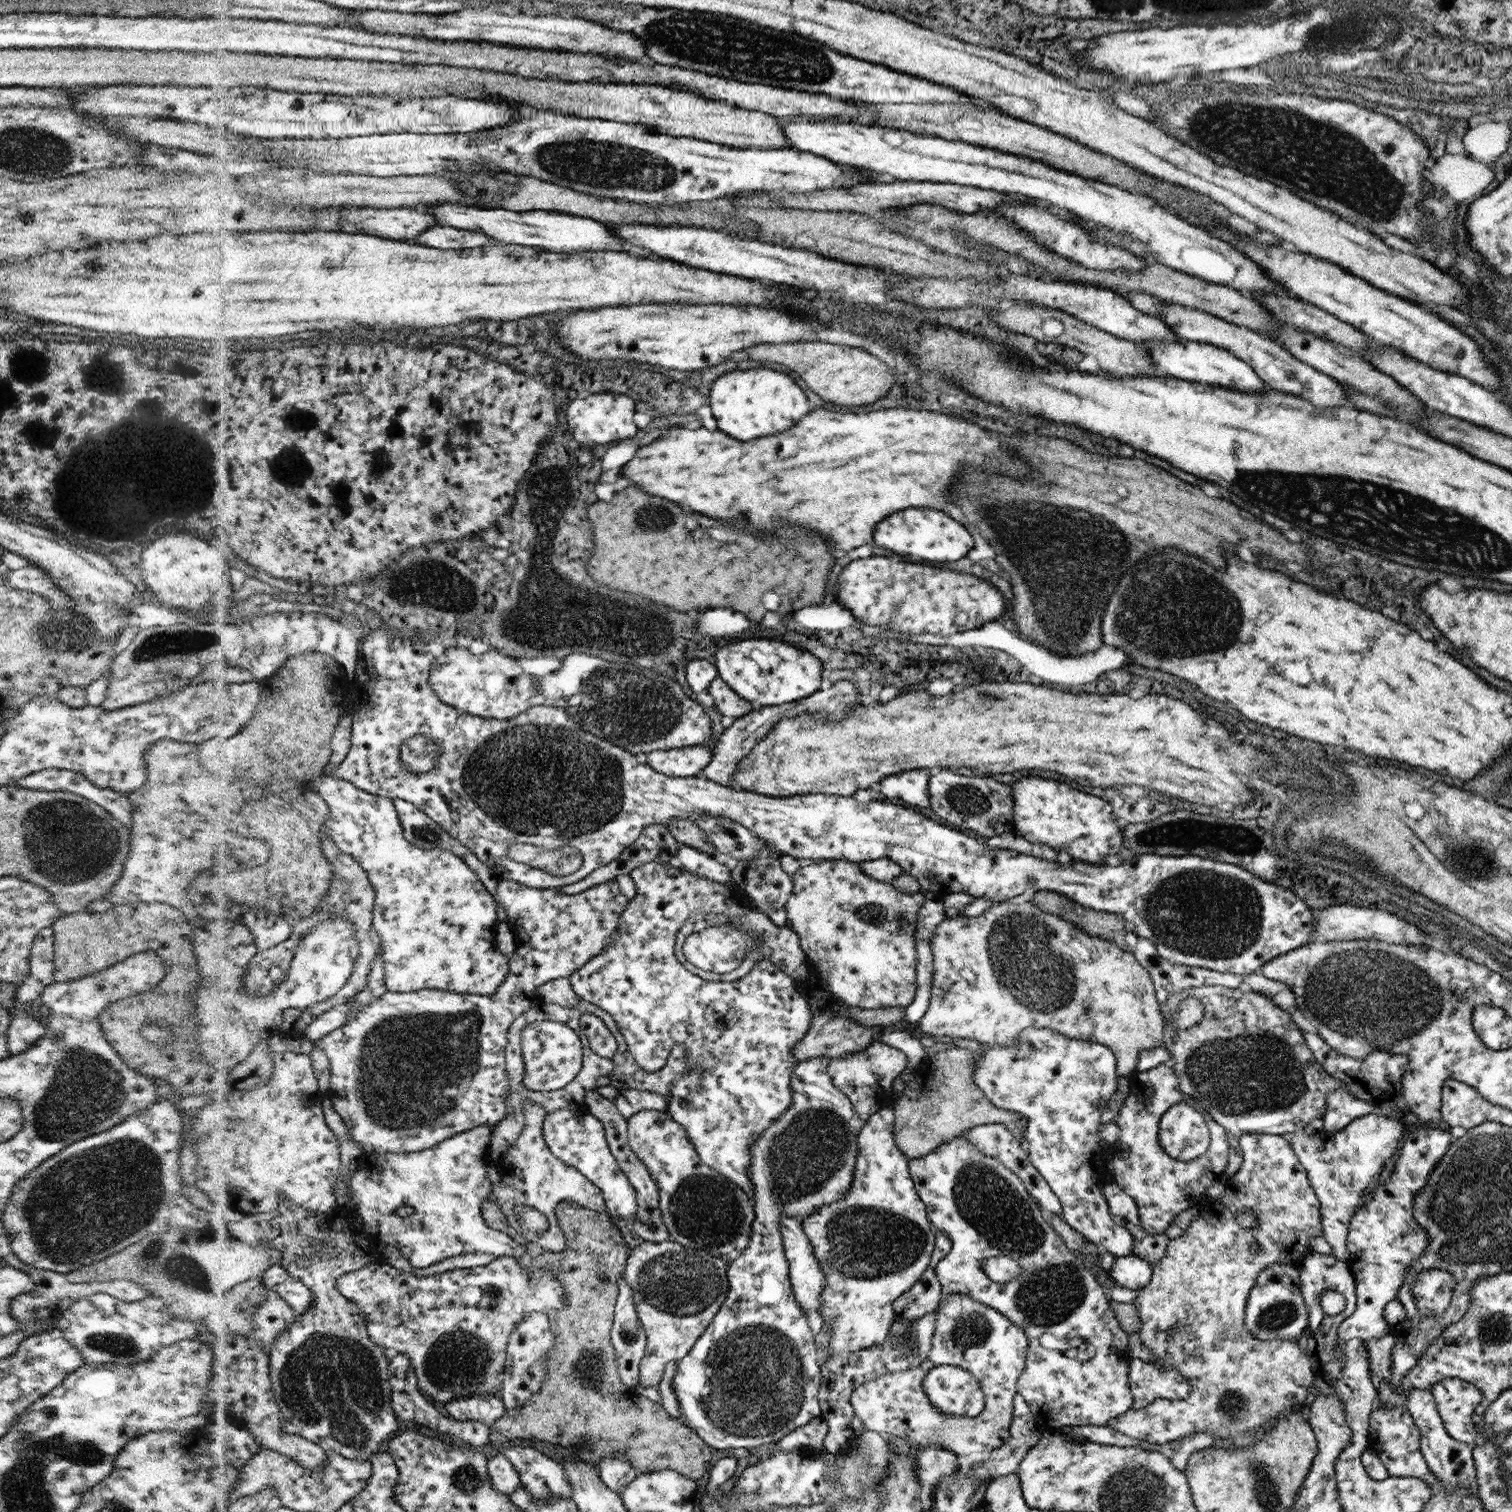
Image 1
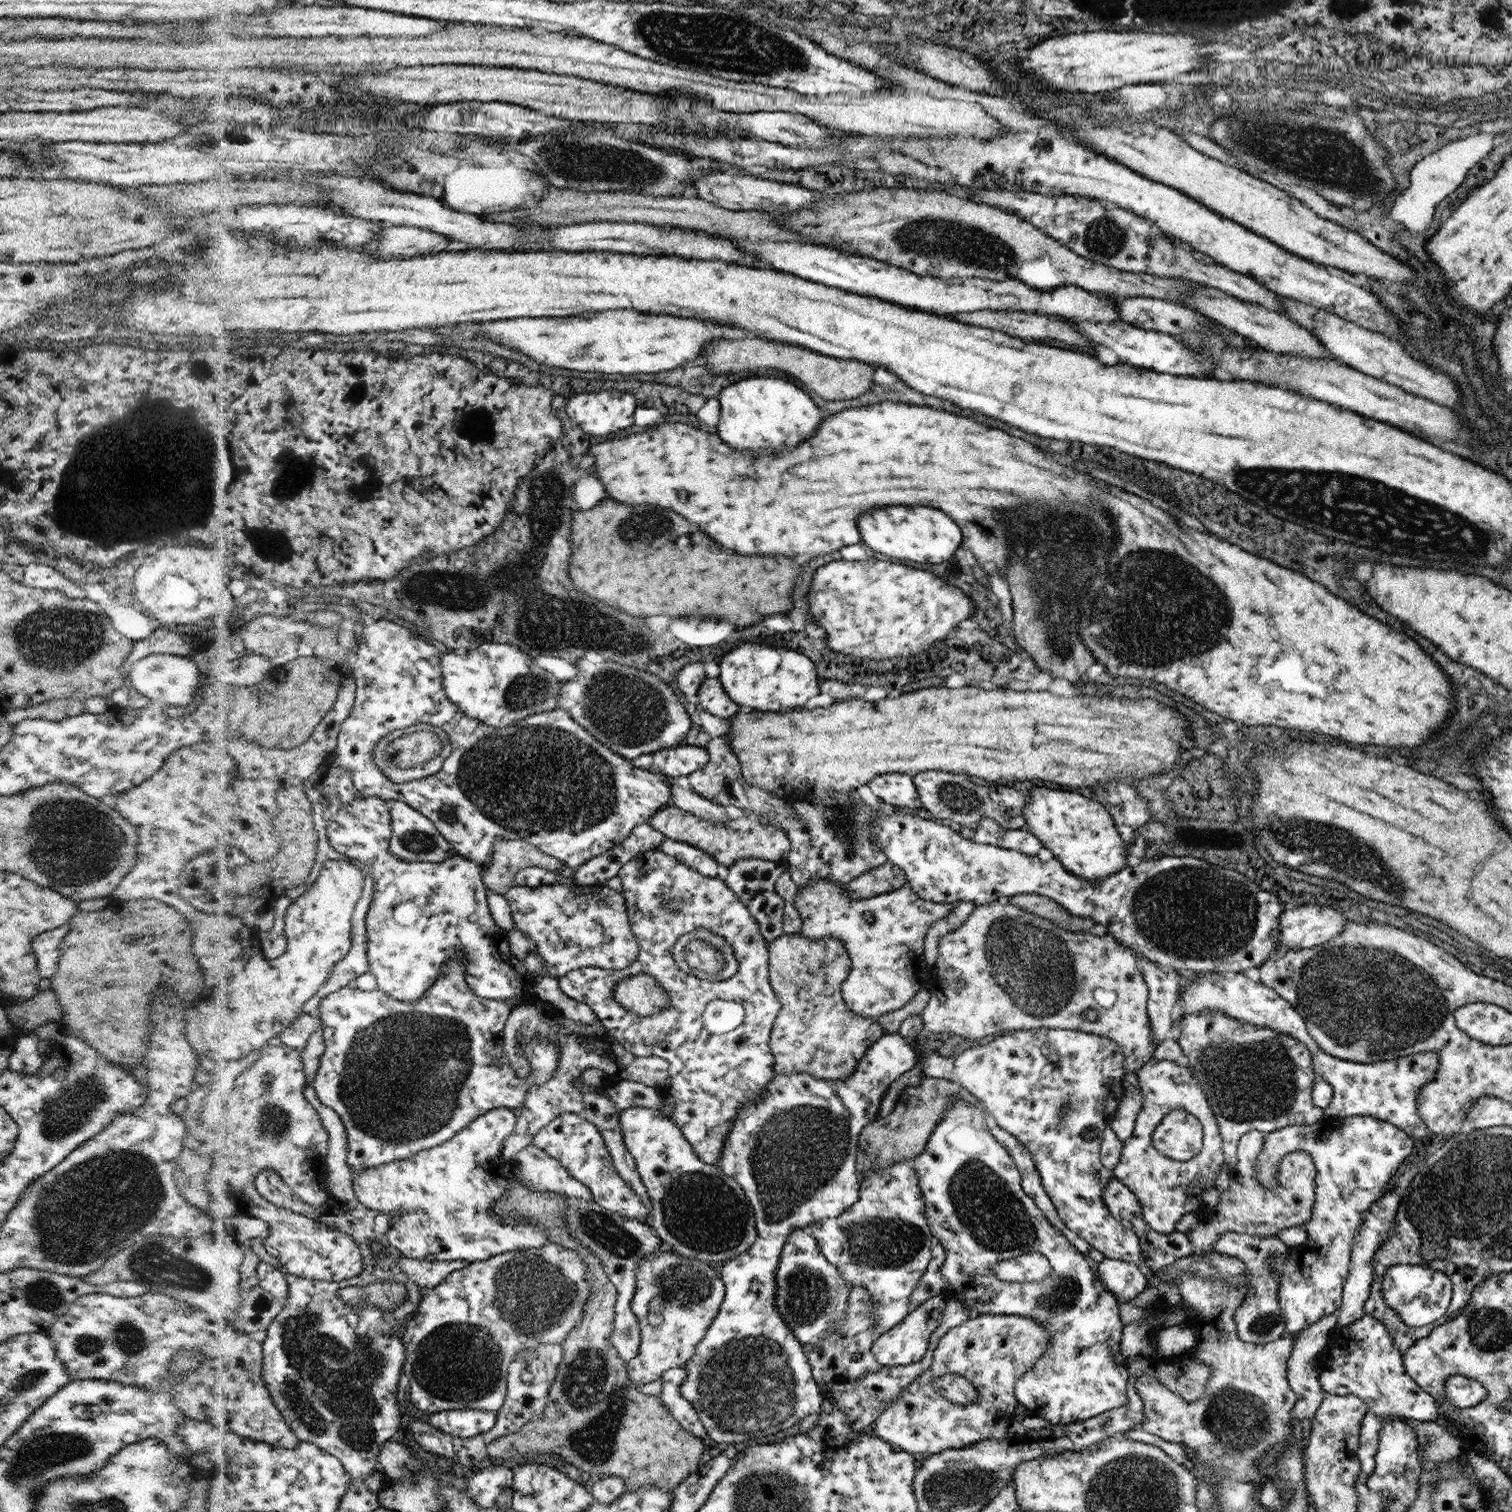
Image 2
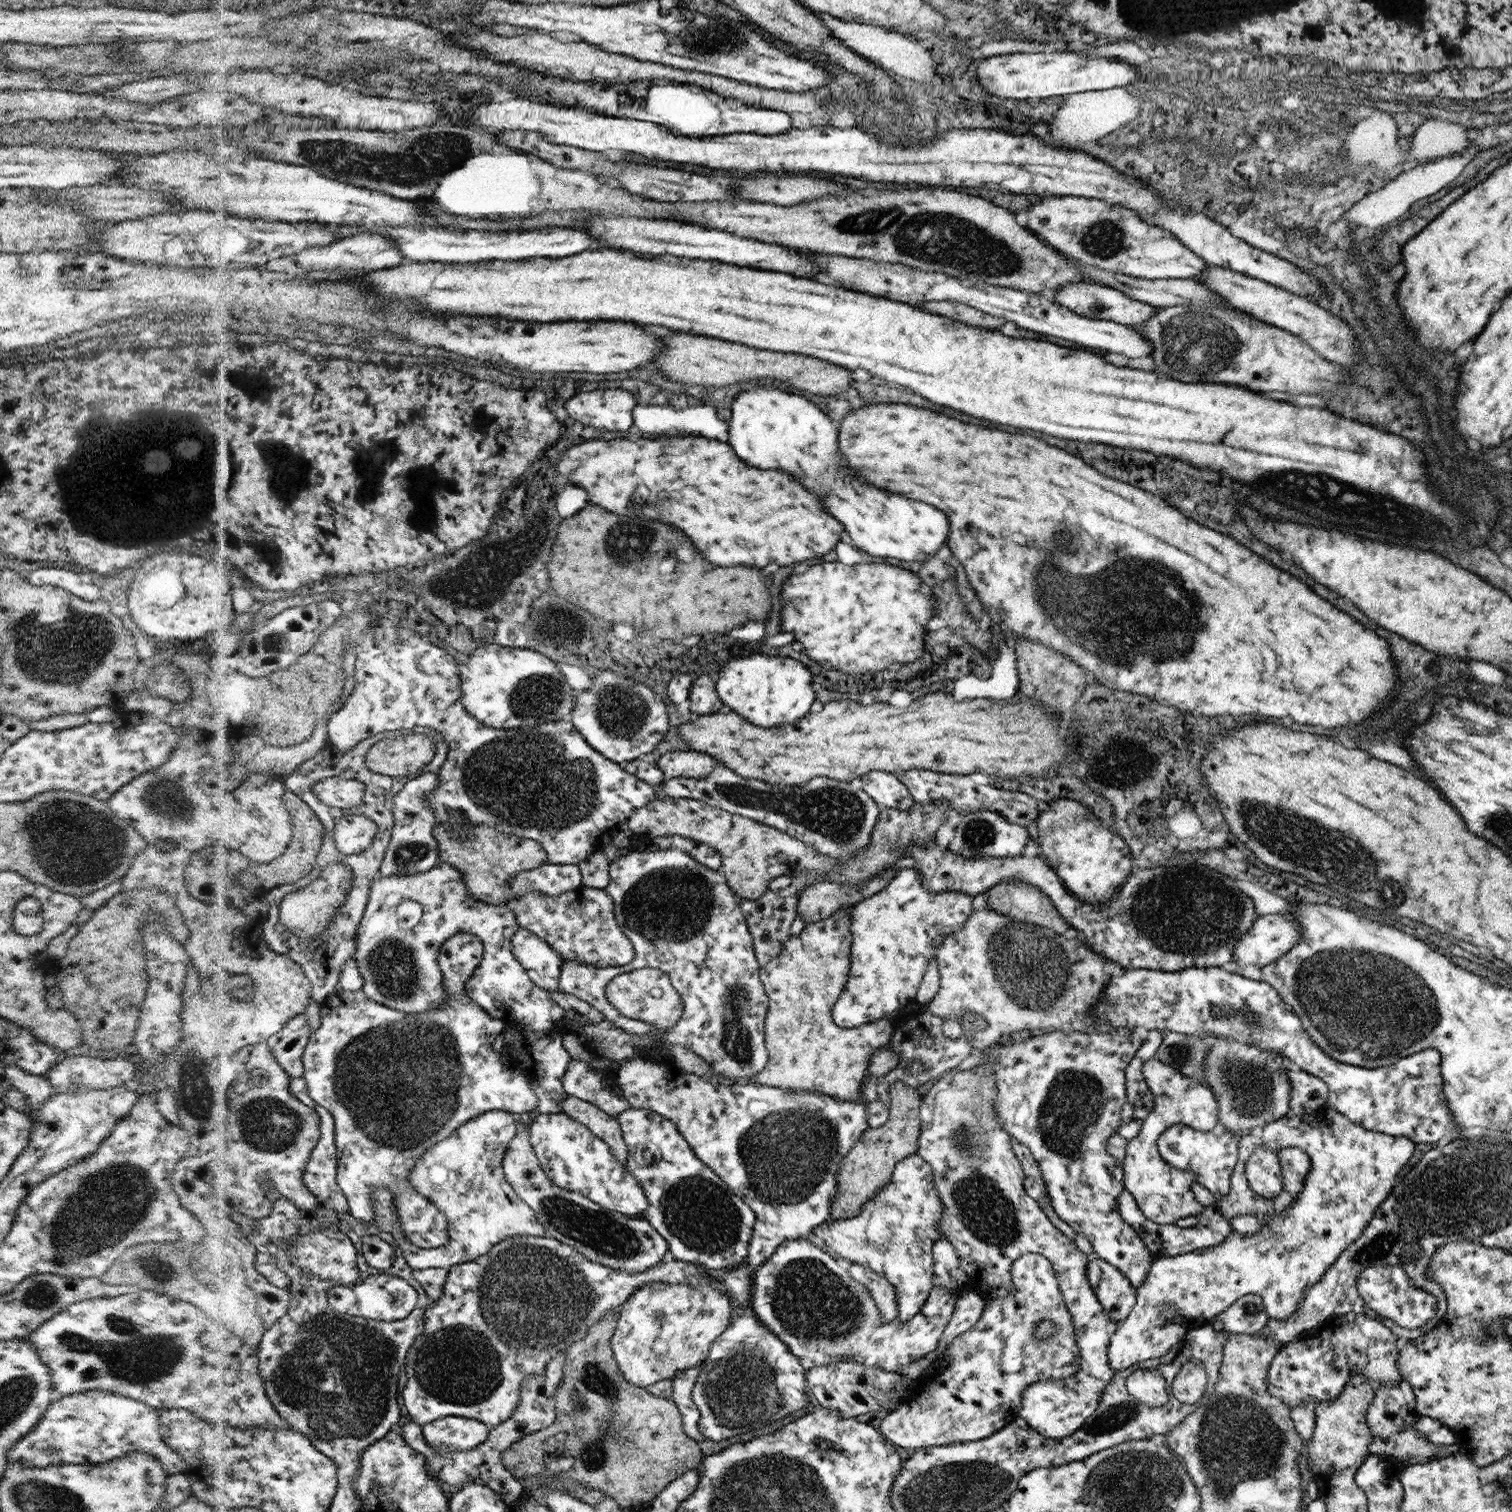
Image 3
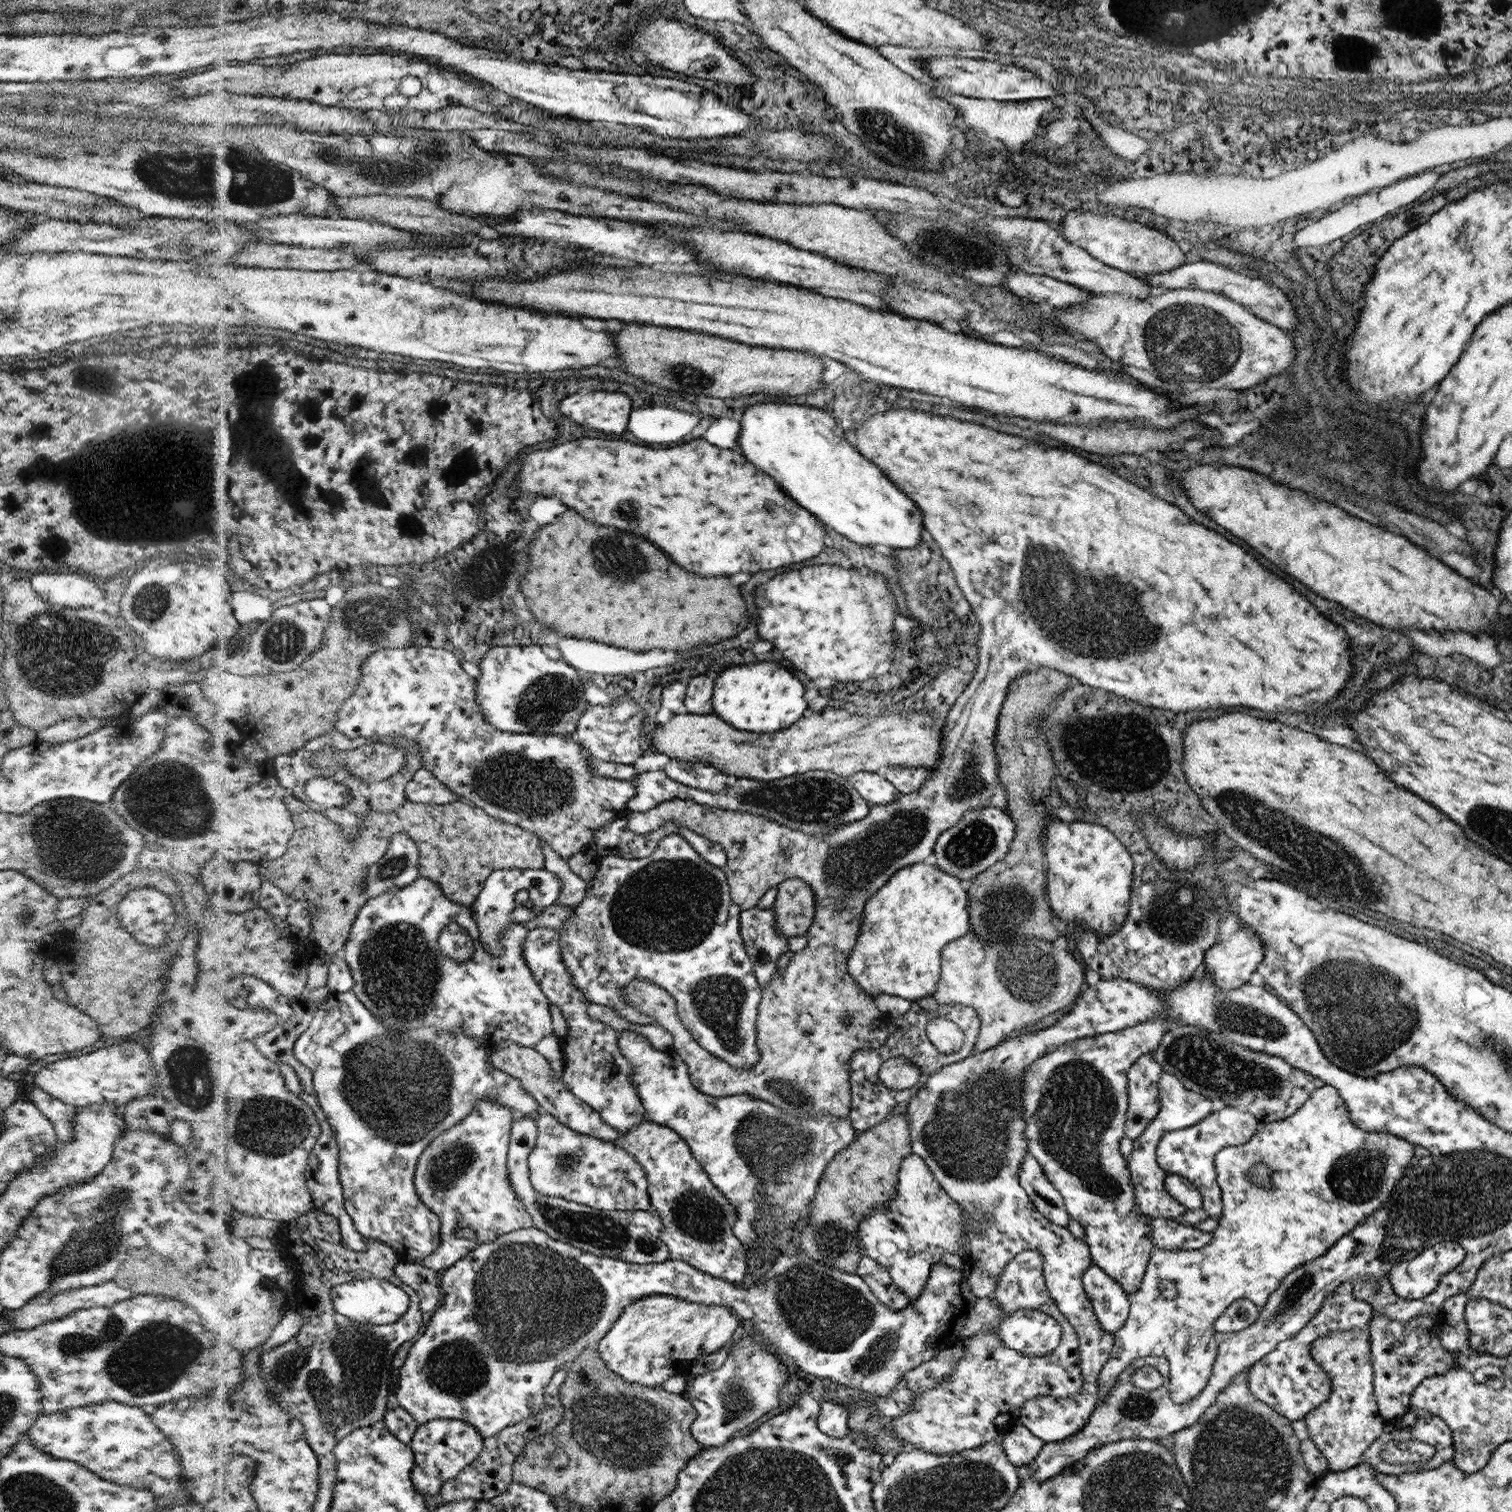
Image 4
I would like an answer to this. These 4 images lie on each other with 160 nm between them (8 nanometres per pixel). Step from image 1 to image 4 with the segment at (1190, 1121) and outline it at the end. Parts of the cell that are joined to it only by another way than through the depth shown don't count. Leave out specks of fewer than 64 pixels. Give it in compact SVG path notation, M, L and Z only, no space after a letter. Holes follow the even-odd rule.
M1224 1107L1211 1111L1207 1118L1190 1127L1171 1131L1159 1139L1157 1146L1157 1162L1168 1174L1178 1175L1183 1180L1191 1182L1201 1193L1201 1209L1209 1217L1217 1219L1222 1214L1222 1194L1218 1186L1215 1156L1225 1147L1238 1147L1246 1143L1256 1133L1258 1120L1251 1113L1238 1107Z

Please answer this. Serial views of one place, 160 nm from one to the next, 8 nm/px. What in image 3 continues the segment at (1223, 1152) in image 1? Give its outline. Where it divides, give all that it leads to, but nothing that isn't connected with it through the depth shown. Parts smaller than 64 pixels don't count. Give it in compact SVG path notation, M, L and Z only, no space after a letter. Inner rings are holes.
M1154 1057L1146 1060L1142 1066L1142 1075L1153 1095L1153 1108L1143 1119L1135 1138L1125 1147L1125 1156L1121 1160L1124 1191L1133 1196L1139 1211L1155 1224L1174 1224L1176 1220L1197 1215L1202 1212L1197 1198L1191 1193L1191 1184L1198 1182L1193 1170L1179 1170L1167 1165L1158 1152L1158 1136L1172 1124L1190 1125L1201 1132L1211 1131L1218 1122L1218 1101L1214 1091L1207 1086L1192 1082L1183 1076L1174 1065L1163 1064Z

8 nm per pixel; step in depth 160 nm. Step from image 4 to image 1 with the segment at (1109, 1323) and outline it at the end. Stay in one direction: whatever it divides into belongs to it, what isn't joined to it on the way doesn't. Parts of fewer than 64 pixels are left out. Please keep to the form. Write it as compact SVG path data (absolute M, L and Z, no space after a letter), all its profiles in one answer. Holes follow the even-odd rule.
M1133 1254L1115 1257L1108 1269L1108 1275L1123 1288L1140 1290L1150 1282L1153 1268L1149 1261Z

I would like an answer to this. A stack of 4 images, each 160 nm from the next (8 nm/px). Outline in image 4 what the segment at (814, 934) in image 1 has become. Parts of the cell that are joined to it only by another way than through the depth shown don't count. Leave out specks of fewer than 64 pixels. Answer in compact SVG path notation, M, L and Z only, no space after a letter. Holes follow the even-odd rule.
M925 863L910 864L909 867L903 867L901 870L895 872L890 876L884 885L874 892L869 899L866 900L865 907L862 912L861 929L858 931L857 942L854 944L853 950L847 959L847 972L853 978L855 984L859 985L871 998L877 995L888 994L891 996L898 996L905 1000L915 1000L924 997L925 994L932 994L938 981L941 979L941 952L942 948L950 943L952 940L961 938L966 935L970 930L970 917L969 911L969 895L966 890L961 888L959 878L944 873L942 870L937 869L934 865Z

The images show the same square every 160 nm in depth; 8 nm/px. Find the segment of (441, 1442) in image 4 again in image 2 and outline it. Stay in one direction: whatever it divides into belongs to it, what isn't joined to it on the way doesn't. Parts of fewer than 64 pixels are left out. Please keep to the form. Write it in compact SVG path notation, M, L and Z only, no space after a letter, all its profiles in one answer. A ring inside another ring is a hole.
M446 1410L430 1415L428 1421L439 1430L459 1438L470 1439L479 1433L491 1430L497 1416L485 1410Z

